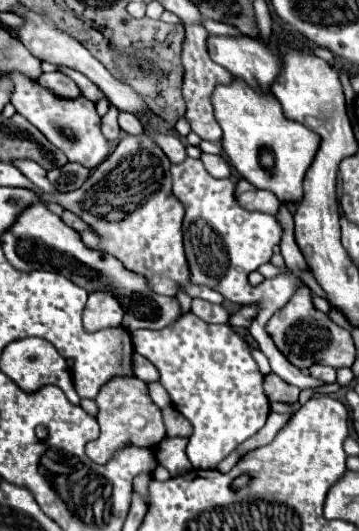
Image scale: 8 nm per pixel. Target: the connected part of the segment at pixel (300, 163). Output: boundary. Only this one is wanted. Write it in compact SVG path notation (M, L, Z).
M233 77L229 85L217 85L211 95L215 119L223 129L223 151L241 177L259 189L269 189L281 203L301 201L303 175L309 169L317 149L319 137L297 121L285 119L277 97L255 91L241 77Z

